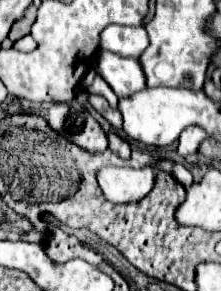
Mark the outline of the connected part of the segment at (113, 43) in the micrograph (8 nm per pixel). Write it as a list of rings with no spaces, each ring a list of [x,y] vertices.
[[[108,26],[100,34],[100,50],[110,50],[120,56],[140,56],[148,48],[148,34],[144,28]]]

